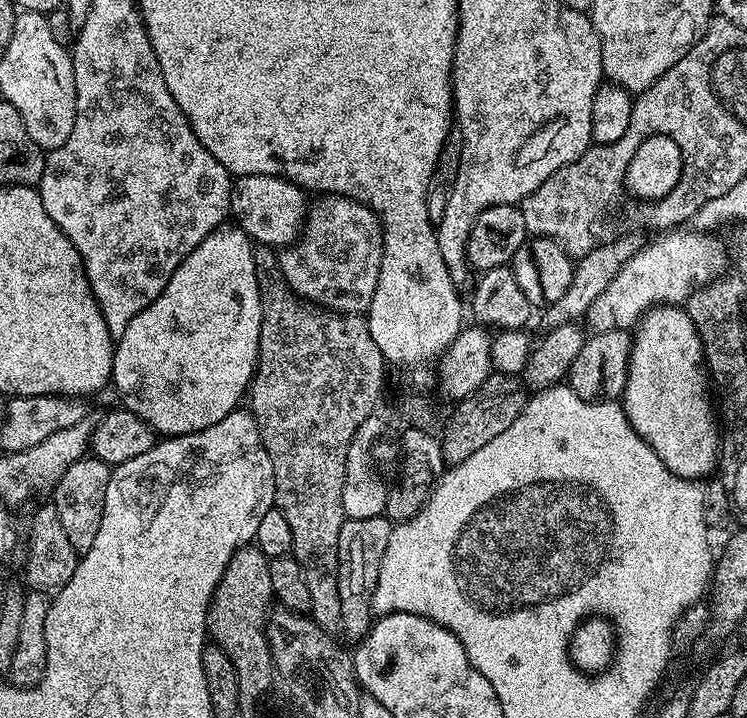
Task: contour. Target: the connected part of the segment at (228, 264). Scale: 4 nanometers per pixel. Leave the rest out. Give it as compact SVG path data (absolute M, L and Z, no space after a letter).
M235 222L220 224L180 263L178 270L174 270L170 282L166 282L166 290L162 290L162 294L158 294L158 298L154 298L154 302L150 302L150 306L146 306L146 310L134 314L134 318L130 318L130 326L126 326L126 330L122 330L122 334L115 341L112 354L111 383L114 388L116 384L117 390L120 391L121 402L119 403L148 424L154 433L164 438L201 432L222 422L222 418L226 418L231 412L237 411L241 407L240 399L243 396L245 399L246 393L249 391L252 376L256 373L256 361L260 359L260 331L263 317L264 311L260 301L258 278L254 270L254 241L252 237L243 232L239 224Z

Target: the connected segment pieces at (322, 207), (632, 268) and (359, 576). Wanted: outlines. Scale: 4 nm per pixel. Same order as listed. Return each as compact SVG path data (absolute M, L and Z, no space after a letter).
M325 195L311 205L304 221L303 229L294 244L287 245L279 253L280 270L288 280L288 285L309 304L318 304L332 312L341 314L367 313L378 286L378 274L384 249L384 234L380 218L364 204L345 196Z
M681 226L665 231L653 244L645 243L614 274L610 286L594 298L586 313L587 327L592 332L619 328L630 330L640 323L645 312L657 306L680 306L697 288L719 280L730 267L726 246L716 236L704 232L687 232Z
M386 515L345 519L338 534L338 598L342 598L340 628L352 642L363 640L372 629L372 595L378 582L378 570L382 566L382 554L386 554L386 542L390 542L393 527L393 521Z

